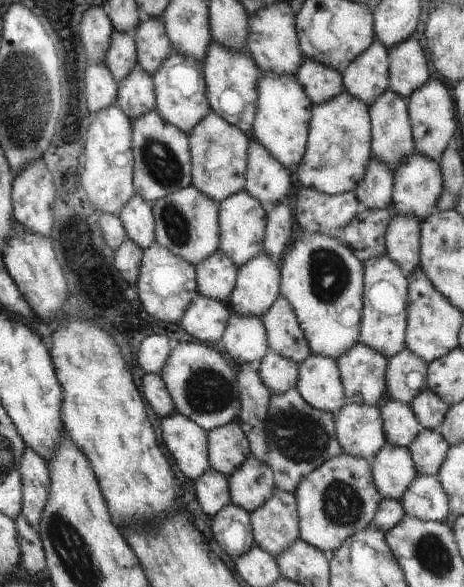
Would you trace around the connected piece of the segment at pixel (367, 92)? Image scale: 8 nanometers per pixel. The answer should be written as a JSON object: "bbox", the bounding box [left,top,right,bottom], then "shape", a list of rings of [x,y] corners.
{"bbox":[342,39,390,106],"shape":[[[377,39],[342,72],[344,91],[364,105],[371,106],[378,96],[390,88],[388,51]]]}

